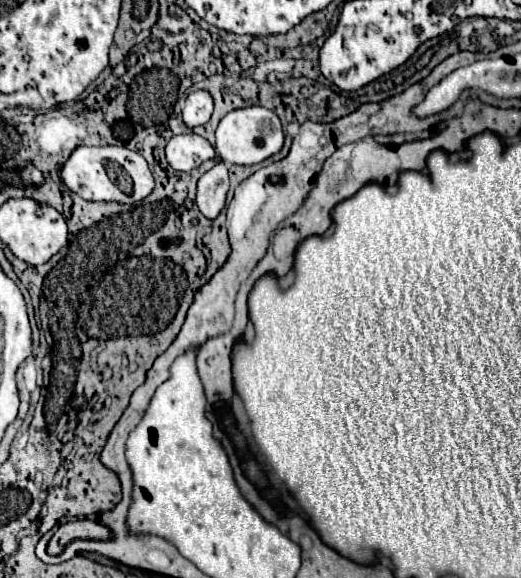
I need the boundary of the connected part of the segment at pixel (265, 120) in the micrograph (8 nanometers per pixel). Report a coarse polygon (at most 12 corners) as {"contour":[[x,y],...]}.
{"contour":[[229,112],[215,150],[227,164],[261,164],[283,148],[277,114]]}

